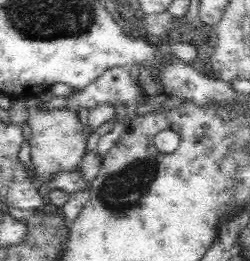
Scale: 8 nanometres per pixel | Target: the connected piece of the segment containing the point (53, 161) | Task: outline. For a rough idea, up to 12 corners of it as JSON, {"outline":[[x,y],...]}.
{"outline":[[25,103],[34,184],[78,169],[88,140],[78,114]]}

